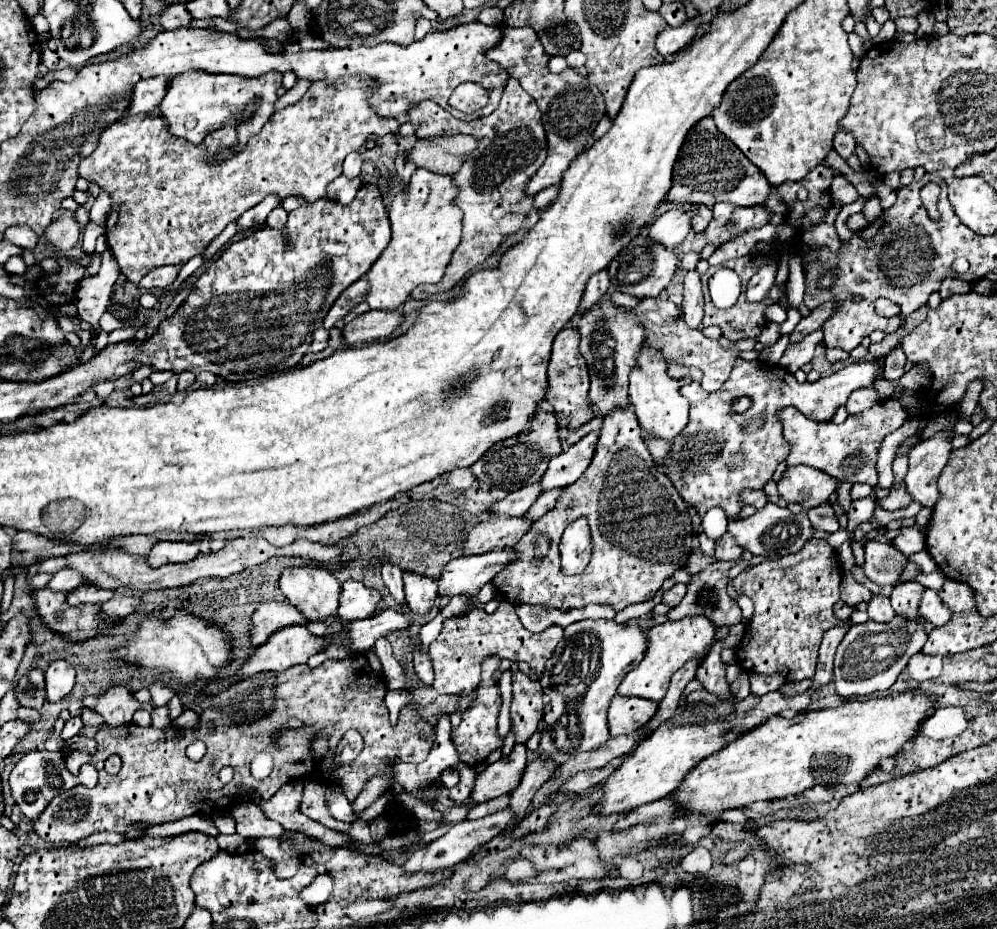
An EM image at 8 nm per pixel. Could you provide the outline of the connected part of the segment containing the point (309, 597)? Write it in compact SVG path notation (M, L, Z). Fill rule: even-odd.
M289 567L281 573L279 587L287 601L311 623L325 621L337 611L341 585L337 577L323 567Z

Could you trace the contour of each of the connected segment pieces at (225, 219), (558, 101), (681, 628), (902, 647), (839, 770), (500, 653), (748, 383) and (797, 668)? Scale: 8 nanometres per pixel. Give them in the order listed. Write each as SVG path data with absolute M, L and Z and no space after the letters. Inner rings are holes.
M363 75L343 77L337 83L315 81L295 105L275 113L239 153L217 165L209 165L211 159L221 149L233 149L237 143L235 125L225 125L209 133L201 145L193 145L171 135L167 131L167 121L163 117L151 117L149 113L123 117L105 129L97 149L89 157L81 159L77 173L79 177L97 183L111 197L111 213L105 223L105 237L121 273L129 281L139 283L155 267L185 265L191 257L201 255L231 221L237 221L247 209L255 207L271 193L279 199L299 195L305 199L305 203L323 199L327 195L327 185L341 175L343 159L351 151L359 151L371 135L383 137L387 133L397 133L401 127L401 123L393 117L379 117L369 105L369 95L375 91L375 87L377 83Z
M503 27L503 39L499 41L499 45L487 51L487 57L491 57L491 61L495 59L503 69L507 69L507 73L513 79L517 79L521 87L537 101L543 113L543 127L549 141L549 155L545 165L539 169L539 173L535 173L535 177L527 185L527 193L535 195L551 185L557 185L563 173L569 169L571 161L585 149L589 135L593 135L597 123L605 115L603 95L575 69L565 69L559 75L551 73L547 67L549 57L547 53L543 53L543 47L539 45L539 39L535 37L535 31L531 27L521 29Z
M683 617L679 621L667 621L661 625L655 625L647 631L649 637L649 649L645 653L645 659L635 667L623 683L619 685L619 695L625 697L645 697L651 701L661 701L667 693L669 679L675 671L679 671L687 661L691 659L703 659L713 643L715 643L715 623L707 617Z
M901 615L893 617L891 623L875 623L867 621L863 625L853 625L835 655L835 687L837 695L851 699L861 695L871 695L875 691L887 691L905 669L911 655L919 653L927 641L927 633L923 627L923 615L915 619L905 619Z
M905 691L887 697L873 697L867 701L847 701L835 709L799 713L791 719L779 715L771 717L767 723L739 735L731 745L707 757L707 761L701 761L683 779L683 785L679 785L675 793L675 801L679 803L679 817L685 819L689 827L681 839L671 837L669 845L697 843L711 831L711 825L705 823L707 817L715 819L715 815L721 815L723 811L745 807L751 801L773 801L789 795L801 795L805 789L811 789L815 785L861 783L875 767L879 767L881 759L895 757L907 741L917 737L923 721L933 715L935 701L935 695L927 695L921 691Z
M503 601L493 615L487 615L483 609L471 609L465 615L449 617L443 621L439 637L429 645L435 675L432 687L443 695L471 695L481 683L481 663L485 657L509 659L513 663L525 661L537 675L541 675L545 669L545 661L551 657L561 637L563 629L557 625L541 633L523 629L509 601Z
M739 359L729 381L715 393L703 391L697 381L687 384L687 397L691 403L687 429L683 429L679 437L671 441L671 451L657 465L679 465L675 489L687 501L687 505L697 509L701 517L711 507L721 507L727 517L733 517L741 511L739 493L747 487L763 489L763 485L773 477L777 465L787 457L787 451L783 451L783 425L777 417L779 411L785 407L795 407L813 421L831 421L835 411L847 403L849 393L871 385L877 371L877 361L861 361L847 365L845 369L815 383L799 383L793 373L779 365L767 363L767 367L763 367L759 361ZM737 397L751 399L751 407L741 415L731 409L731 403ZM737 451L745 455L743 467L735 467L731 463L731 455Z
M815 539L809 541L803 551L797 555L787 555L781 559L765 559L759 565L739 573L733 579L733 589L741 591L755 603L753 619L747 625L747 631L743 635L743 641L737 647L737 661L743 669L749 673L775 673L775 669L781 669L787 665L791 669L791 681L803 681L811 679L815 675L817 667L817 651L823 639L823 633L831 629L831 625L839 625L841 621L833 615L833 605L839 601L839 585L843 579L841 565L837 561L835 549L823 541Z

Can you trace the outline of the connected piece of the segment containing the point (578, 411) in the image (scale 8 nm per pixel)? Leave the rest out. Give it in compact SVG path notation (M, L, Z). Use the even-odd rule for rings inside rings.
M561 329L553 343L553 353L547 369L547 401L553 405L553 413L557 419L557 427L565 427L569 431L577 431L581 425L595 417L593 403L589 399L589 371L579 355L579 331L577 329Z

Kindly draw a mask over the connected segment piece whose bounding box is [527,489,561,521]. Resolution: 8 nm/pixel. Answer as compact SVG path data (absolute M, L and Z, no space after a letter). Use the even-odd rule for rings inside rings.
M551 489L551 491L545 491L543 497L539 497L539 501L527 511L527 517L531 521L537 521L539 517L543 517L545 513L549 513L553 507L555 507L555 501L559 499L561 495L561 489Z

